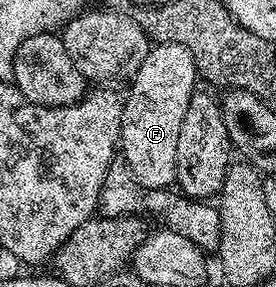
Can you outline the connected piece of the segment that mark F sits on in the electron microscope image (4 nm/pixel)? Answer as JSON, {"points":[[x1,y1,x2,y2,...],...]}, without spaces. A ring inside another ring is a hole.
{"points":[[161,41,148,50,146,59,131,78,132,90,124,97,119,152,130,171,144,182,145,189,167,189,176,179,178,131,186,107,197,92,198,70,194,55,173,41]]}

